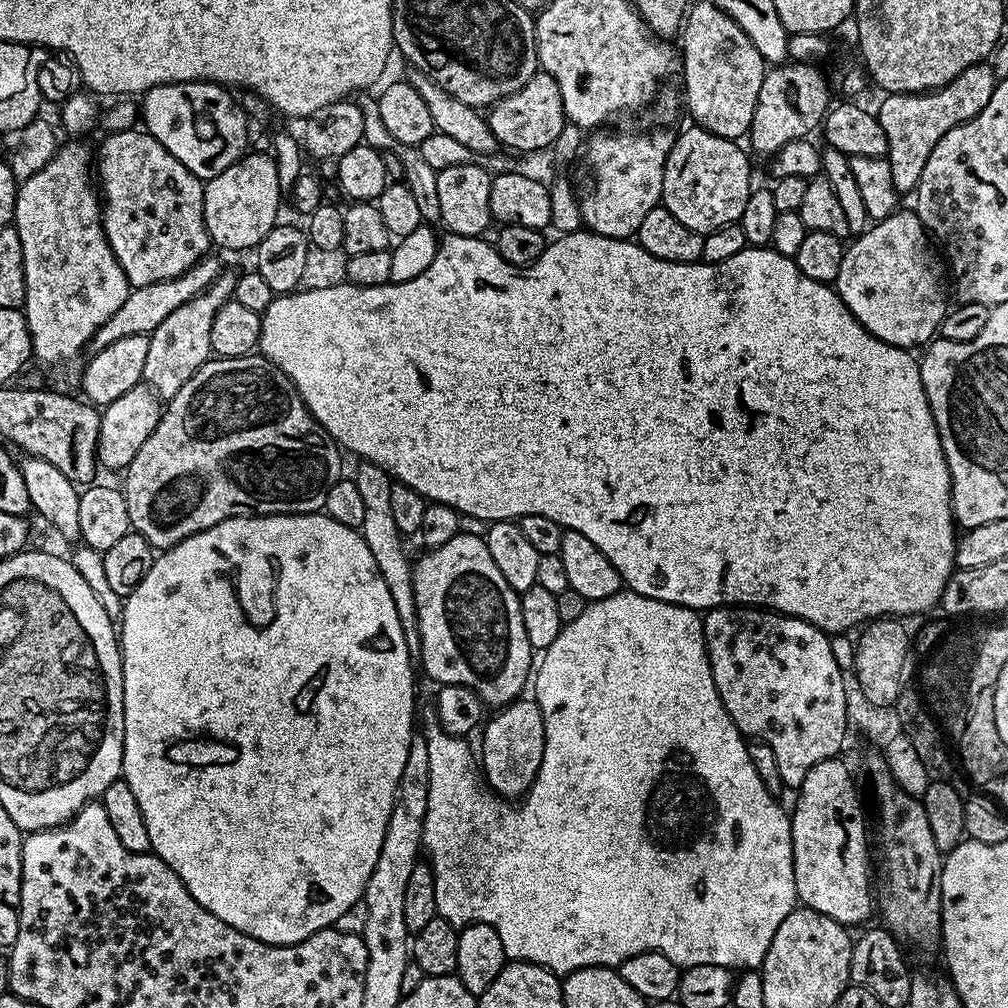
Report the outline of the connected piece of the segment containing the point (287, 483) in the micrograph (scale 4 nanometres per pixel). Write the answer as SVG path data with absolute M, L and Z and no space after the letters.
M253 354L239 356L238 358L210 358L197 372L167 401L166 407L160 413L158 426L142 442L142 450L134 454L132 461L128 463L123 473L124 484L122 491L126 498L126 510L131 531L137 532L146 542L152 544L153 549L163 550L173 548L178 542L198 534L202 530L210 530L210 526L218 526L218 522L226 522L226 518L235 516L293 516L303 512L319 512L326 502L326 494L330 494L330 486L342 479L340 472L340 456L342 449L335 440L328 436L327 430L319 424L310 414L310 410L302 402L298 390L292 379L274 362L264 359L263 355Z

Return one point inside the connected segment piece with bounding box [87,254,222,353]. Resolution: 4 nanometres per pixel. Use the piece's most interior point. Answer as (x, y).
(145, 309)

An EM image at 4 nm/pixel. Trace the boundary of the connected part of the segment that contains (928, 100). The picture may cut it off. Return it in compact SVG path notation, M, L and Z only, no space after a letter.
M981 62L962 70L962 74L958 74L958 78L954 78L945 88L919 94L888 94L883 97L885 100L880 104L878 119L882 130L886 130L886 158L890 162L890 174L897 193L911 193L915 189L926 166L926 158L930 158L930 150L934 150L943 136L954 130L954 126L973 120L982 106L990 102L990 94L996 89L997 83L991 67Z

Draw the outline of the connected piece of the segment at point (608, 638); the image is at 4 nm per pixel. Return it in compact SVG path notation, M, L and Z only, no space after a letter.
M621 590L621 591L619 591L619 592L615 592L615 593L614 593L614 594L613 594L613 595L612 595L612 596L611 596L611 597L610 597L610 598L602 598L602 599L601 599L601 600L594 600L594 601L591 601L591 602L588 602L588 603L585 603L585 605L584 605L584 609L583 609L583 610L582 610L582 614L581 614L581 615L579 615L579 617L578 617L578 618L574 618L574 622L570 622L570 623L569 623L569 624L565 624L565 625L564 625L564 627L563 627L563 628L561 628L561 629L560 629L560 633L559 633L559 634L558 634L558 638L554 638L554 642L550 642L550 646L549 646L549 647L548 647L548 648L545 648L545 649L543 649L543 652L542 652L542 655L541 655L541 656L544 656L544 657L542 657L542 658L541 658L541 660L540 660L540 657L539 657L539 660L538 660L538 663L537 663L537 664L536 664L536 665L535 665L535 668L534 668L534 684L535 684L535 680L536 680L536 693L534 693L534 699L535 699L535 701L536 701L536 703L537 703L537 704L538 704L538 706L539 706L539 707L540 707L540 708L541 708L541 714L542 714L542 718L543 718L543 719L544 719L544 720L545 720L545 753L544 753L544 755L543 755L543 756L542 756L542 764L541 764L541 769L540 769L540 770L538 770L538 774L537 774L537 777L536 777L536 778L534 778L534 782L533 782L533 785L532 785L532 786L530 786L530 788L529 788L529 790L528 790L528 792L527 792L527 793L525 793L525 795L524 795L524 796L523 796L523 797L522 797L522 799L521 799L521 800L520 800L520 801L519 801L519 802L513 802L513 801L510 801L510 800L508 800L508 799L501 799L501 798L500 798L500 797L499 797L499 796L497 796L497 795L496 795L496 793L495 793L495 792L493 792L493 791L491 791L491 790L486 790L486 788L485 788L485 785L484 785L484 784L483 784L483 783L482 783L482 776L481 776L481 773L480 773L480 772L479 772L479 771L478 771L478 760L477 760L477 757L476 757L476 756L475 756L475 755L474 755L474 757L472 757L472 752L471 752L471 750L470 750L470 749L468 749L468 743L469 743L469 741L468 741L468 740L467 740L467 739L464 739L464 738L461 738L461 737L459 737L459 736L451 736L451 735L450 735L450 734L446 734L446 733L445 733L445 732L444 732L444 731L443 731L443 730L442 730L442 726L441 726L441 725L440 725L440 723L439 723L439 722L438 722L438 718L437 718L437 717L436 717L436 709L435 709L435 707L432 707L432 706L428 706L428 709L426 709L426 710L425 710L425 712L424 712L424 709L423 709L423 712L422 712L422 720L423 720L423 716L424 716L424 728L422 728L422 735L424 735L424 737L425 737L425 738L426 738L426 751L428 751L428 755L429 755L429 757L430 757L430 798L429 798L429 799L428 799L428 800L427 800L427 802L426 802L426 822L425 822L425 823L424 823L424 842L423 842L423 845L422 845L422 848L423 848L423 851L424 851L424 852L425 852L425 853L426 853L426 862L427 862L427 864L428 864L428 865L429 865L429 866L431 866L431 868L432 868L432 873L433 873L433 874L434 874L434 902L435 902L435 903L436 903L436 914L437 914L437 915L438 915L438 916L440 916L440 917L442 917L442 919L444 919L444 920L445 920L445 921L446 921L446 922L450 922L450 923L451 923L451 924L454 924L454 925L457 925L457 926L463 926L463 925L465 925L465 924L485 924L485 925L486 925L486 926L494 926L494 930L498 930L498 938L502 938L502 946L503 946L503 947L504 947L504 949L505 949L505 950L506 950L506 954L507 954L507 955L508 955L508 960L509 960L509 961L514 961L514 960L525 960L525 961L526 961L526 962L530 962L530 963L531 963L531 964L537 964L537 965L538 965L538 966L542 966L542 967L543 967L543 968L549 968L549 970L550 970L550 971L552 971L552 972L555 972L555 973L557 973L557 974L567 974L567 973L569 973L569 972L573 972L573 971L574 971L574 970L578 970L578 969L579 969L579 968L616 968L616 967L617 967L617 966L619 966L619 964L621 964L621 963L622 963L622 962L626 962L626 961L627 961L627 960L629 960L629 959L630 959L630 958L634 958L634 957L635 957L635 956L637 956L637 955L638 955L638 954L642 954L642 953L643 953L643 952L661 952L661 953L662 953L662 954L666 954L666 958L670 958L670 962L674 962L674 963L675 963L675 964L676 964L676 965L677 965L677 966L679 966L679 968L681 968L681 969L682 969L682 970L683 970L683 969L685 969L685 968L689 968L689 967L690 967L690 966L702 966L702 965L703 965L703 964L709 964L709 965L710 965L710 966L726 966L726 967L727 967L727 968L730 968L730 969L733 969L733 970L756 970L756 969L759 969L759 967L760 967L760 965L761 965L761 964L763 964L763 963L764 963L764 959L765 959L765 958L766 958L766 954L767 954L767 953L768 953L768 951L769 951L769 950L770 950L770 942L774 942L774 934L778 934L778 926L782 926L782 922L786 922L786 918L787 918L787 917L788 917L788 916L789 916L789 915L790 915L790 913L792 913L792 909L793 909L793 908L795 908L795 907L797 907L797 904L798 904L798 901L797 901L797 899L796 899L796 887L795 887L795 886L794 886L794 854L793 854L793 853L792 853L792 818L791 818L791 815L789 815L789 813L788 813L788 812L787 812L787 811L786 811L786 808L785 808L785 812L784 812L784 808L783 808L783 806L782 806L782 805L780 805L780 804L776 804L776 799L777 799L777 797L776 797L776 796L775 796L775 795L774 795L774 794L773 794L773 792L771 792L771 791L770 791L770 790L766 790L766 786L765 786L765 785L764 785L764 783L763 783L763 782L762 782L762 778L758 778L758 770L754 770L754 762L750 762L750 754L749 754L749 753L748 753L748 744L747 744L747 743L746 743L746 740L745 740L745 737L744 737L744 736L743 736L743 735L742 735L742 733L741 733L741 732L740 732L740 731L739 731L739 730L738 730L738 726L734 726L734 722L733 722L733 721L732 721L732 719L731 719L731 718L730 718L730 714L726 714L726 706L722 706L722 698L721 698L721 697L720 697L720 695L719 695L719 694L718 694L718 690L717 690L717 689L716 689L716 687L715 687L715 686L714 686L714 674L713 674L713 673L712 673L712 667L711 667L711 666L710 666L710 662L709 662L709 661L708 661L708 647L707 647L707 646L706 646L706 642L705 642L705 641L704 641L704 621L703 621L703 619L702 619L702 616L701 616L701 613L700 613L700 612L699 612L699 611L697 611L697 609L694 609L694 608L687 608L687 607L686 607L686 606L682 606L682 605L681 605L681 604L671 604L671 603L670 603L670 602L662 602L662 601L661 601L661 600L659 600L659 599L658 599L658 598L650 598L650 597L649 597L649 596L643 596L643 595L642 595L642 594L638 594L638 593L637 593L637 592L634 592L634 591L631 591L631 590Z

